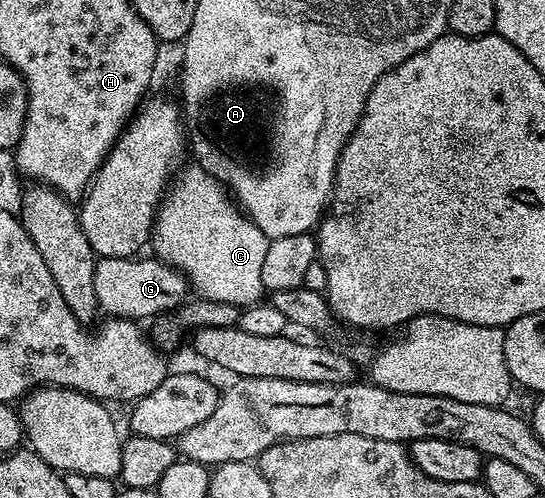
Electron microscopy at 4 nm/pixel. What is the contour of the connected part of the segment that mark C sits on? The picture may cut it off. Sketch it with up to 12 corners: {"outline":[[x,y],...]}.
{"outline":[[200,164],[172,179],[152,253],[202,299],[262,301],[271,239]]}

